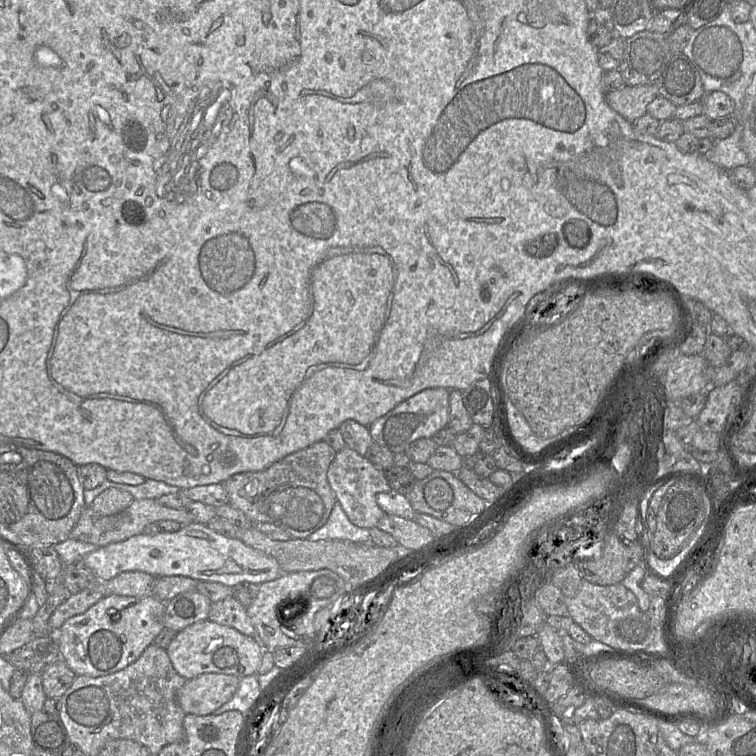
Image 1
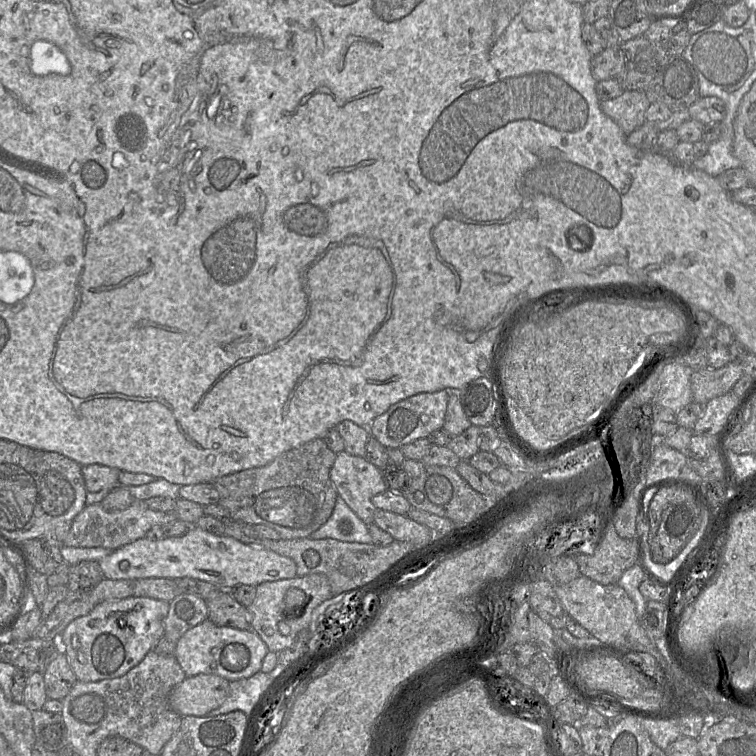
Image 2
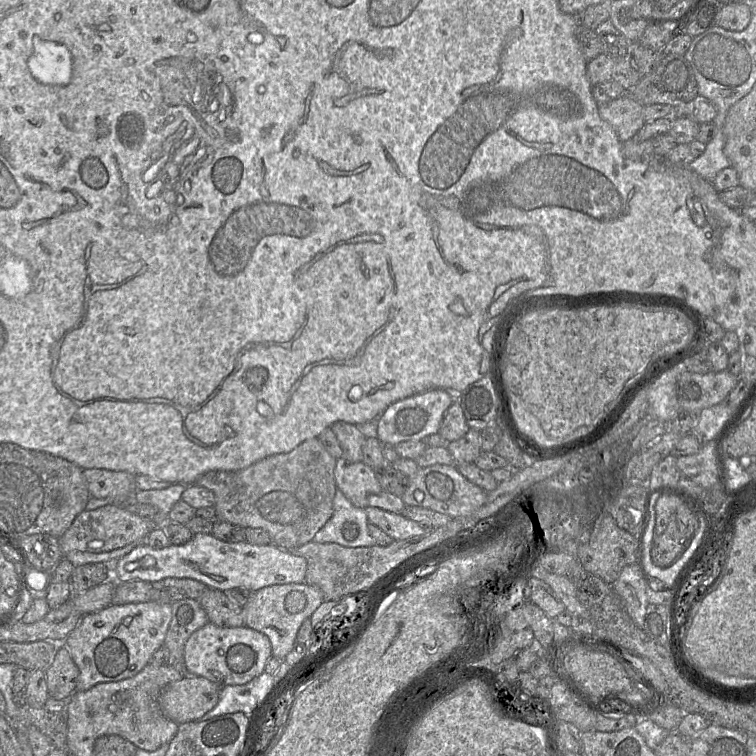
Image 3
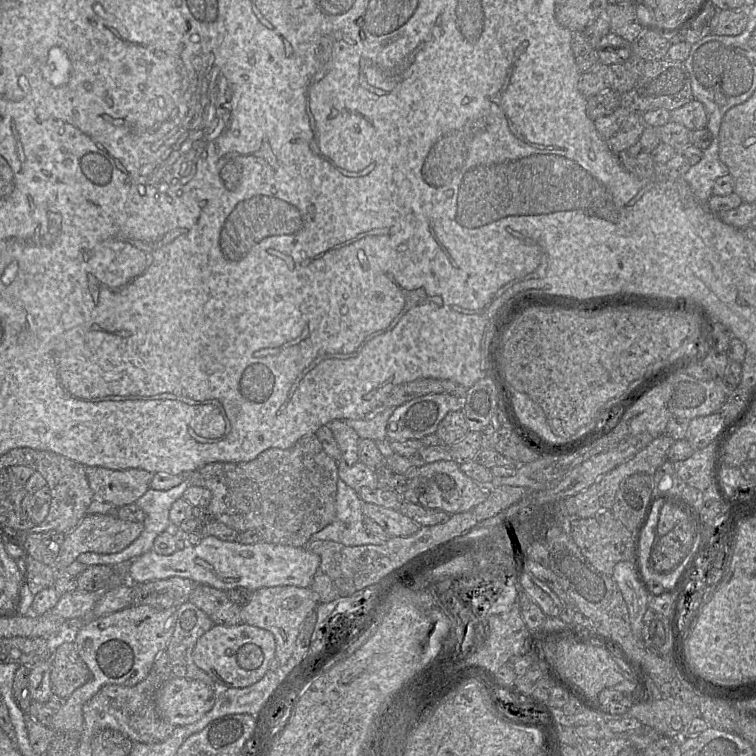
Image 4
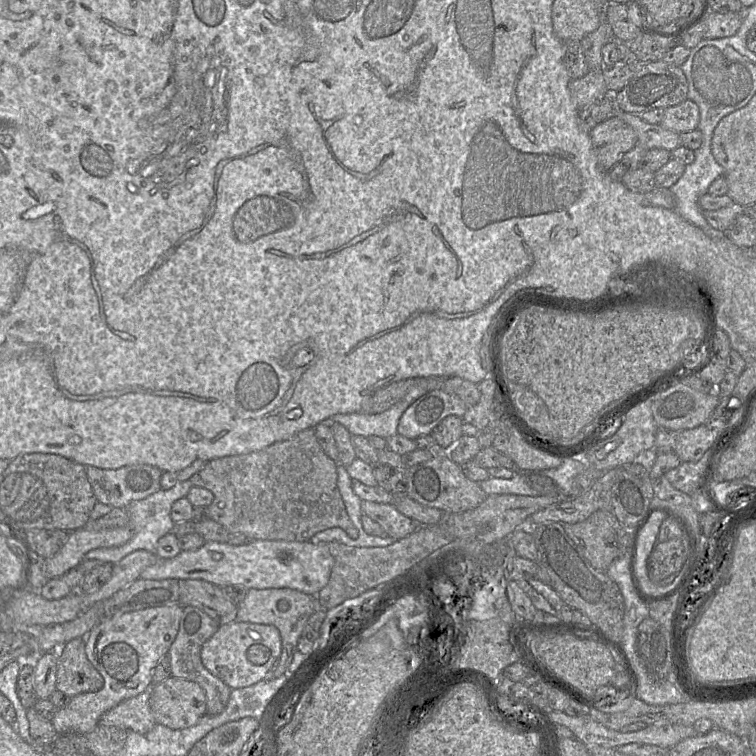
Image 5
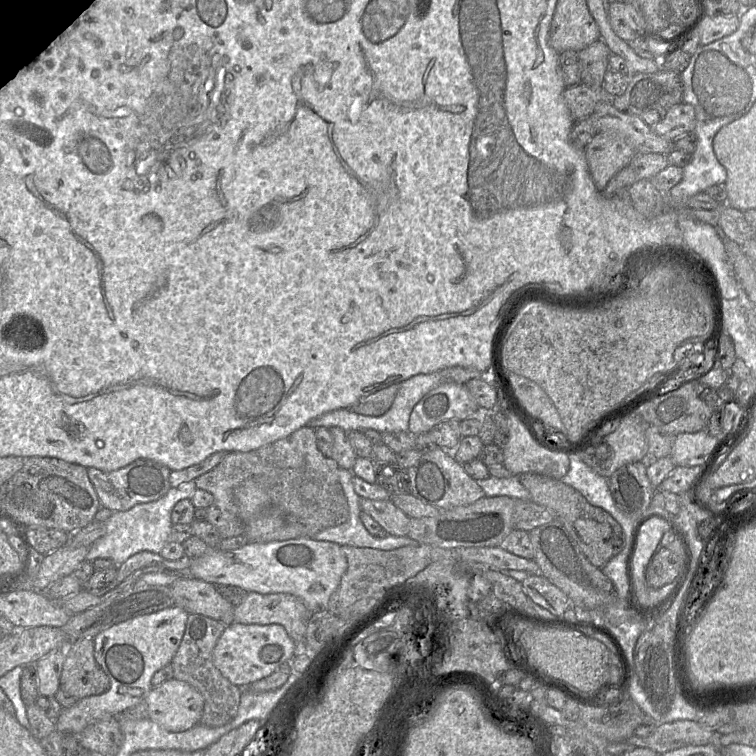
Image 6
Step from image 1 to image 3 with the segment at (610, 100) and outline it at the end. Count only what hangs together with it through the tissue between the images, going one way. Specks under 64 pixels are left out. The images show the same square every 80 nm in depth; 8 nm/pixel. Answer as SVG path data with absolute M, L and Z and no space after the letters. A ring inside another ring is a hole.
M626 93L598 107L601 119L611 125L622 143L633 138L644 126L643 109L643 105Z

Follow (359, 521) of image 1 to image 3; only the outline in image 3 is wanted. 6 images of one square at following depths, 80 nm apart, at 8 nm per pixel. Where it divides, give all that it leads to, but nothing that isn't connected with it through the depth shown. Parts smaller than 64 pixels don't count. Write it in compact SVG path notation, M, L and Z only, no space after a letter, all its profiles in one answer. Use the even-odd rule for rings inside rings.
M345 458L336 459L334 469L336 487L357 508L368 507L368 496L382 491L374 470L363 462L351 463Z

